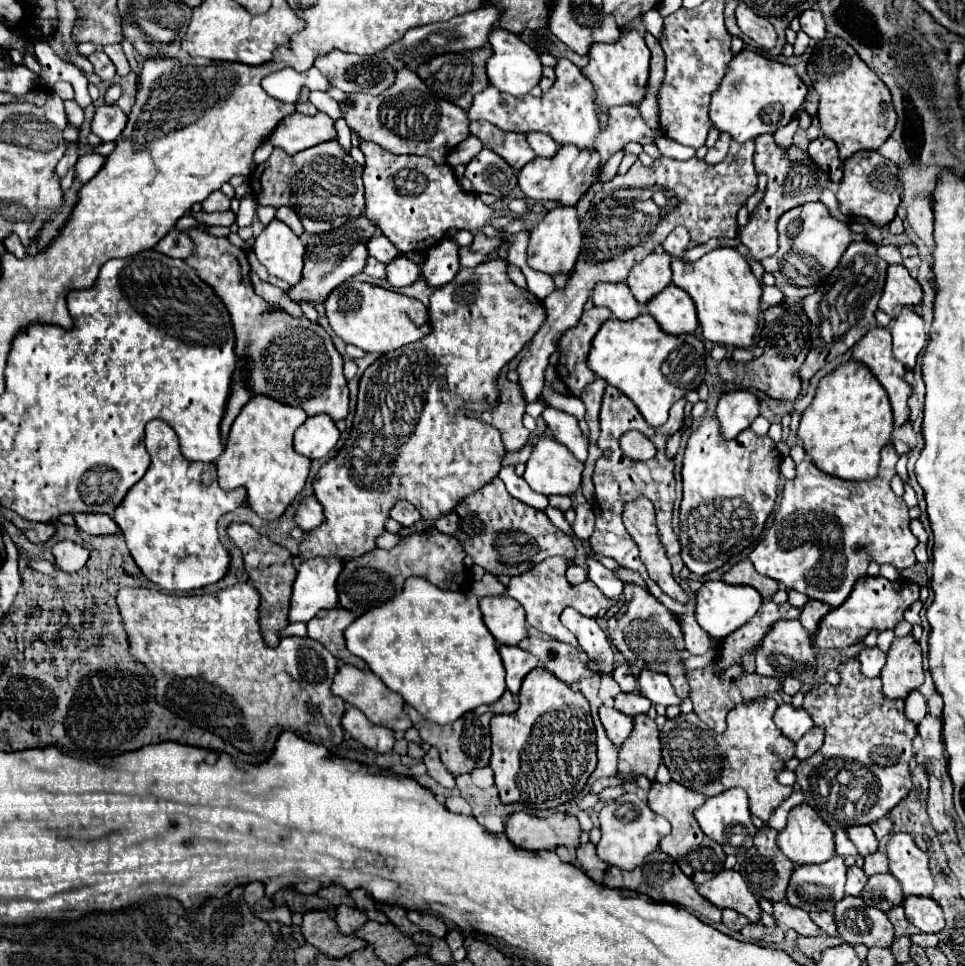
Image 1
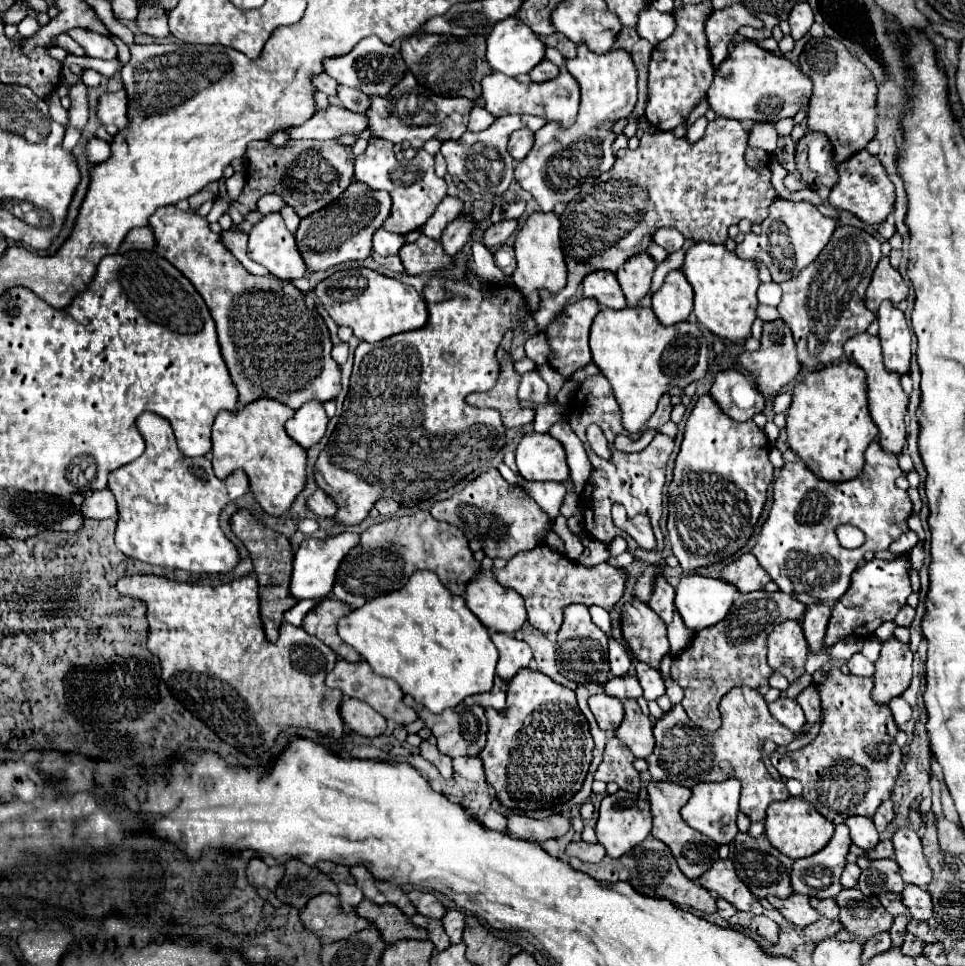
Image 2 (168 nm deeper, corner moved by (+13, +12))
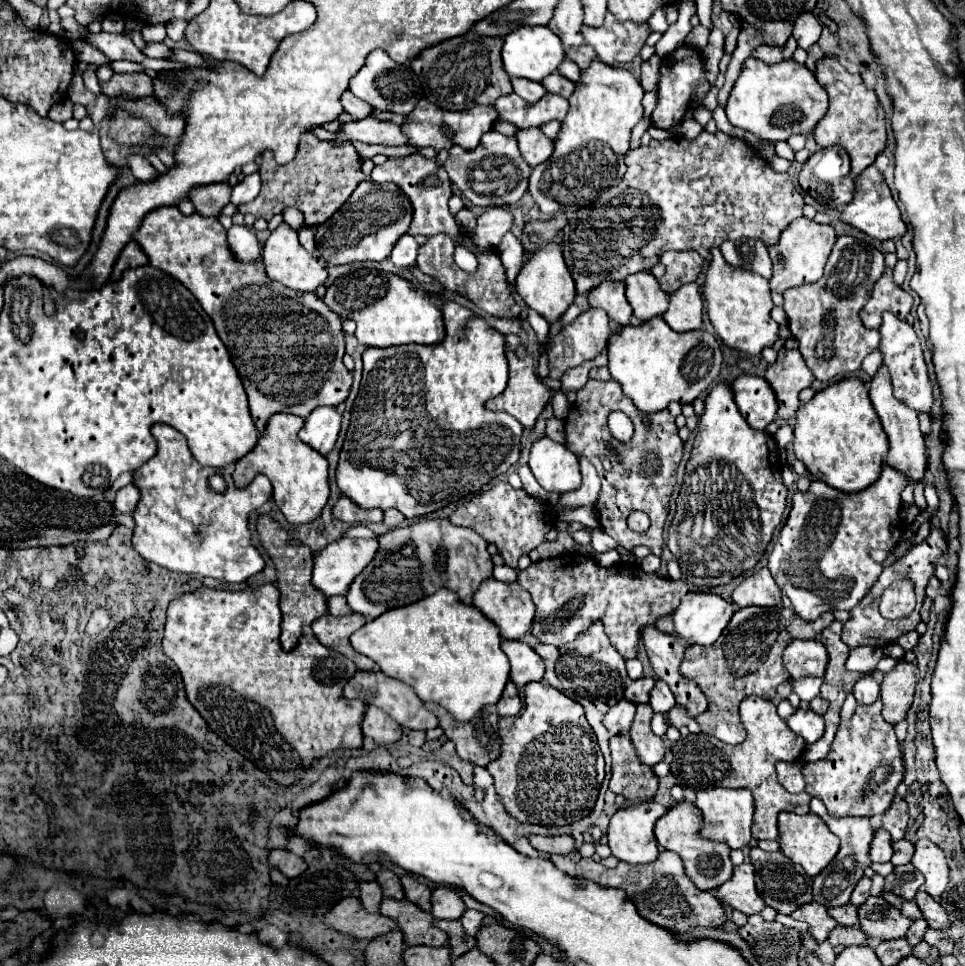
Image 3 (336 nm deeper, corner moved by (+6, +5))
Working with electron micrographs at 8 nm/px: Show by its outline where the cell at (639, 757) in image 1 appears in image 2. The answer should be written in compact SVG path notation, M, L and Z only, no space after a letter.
M625 699L623 707L625 707L625 719L619 725L619 729L615 731L615 735L619 741L623 741L631 749L631 753L635 757L647 759L655 745L653 725L651 725L649 717L639 709L635 699Z

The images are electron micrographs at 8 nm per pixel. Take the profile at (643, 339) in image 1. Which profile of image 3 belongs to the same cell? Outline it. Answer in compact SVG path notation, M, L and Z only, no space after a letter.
M652 318L640 326L624 326L620 334L612 334L608 342L608 368L616 382L620 382L622 392L632 398L636 408L646 414L654 414L666 410L670 402L692 404L702 392L706 392L714 380L718 378L722 352L720 344L710 332L704 330L690 330L690 332L674 332L662 318Z

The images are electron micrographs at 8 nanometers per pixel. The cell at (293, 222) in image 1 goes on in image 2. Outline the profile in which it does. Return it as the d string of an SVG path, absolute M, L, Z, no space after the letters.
M285 205L283 209L281 209L281 217L283 217L283 221L285 221L285 225L287 225L287 229L289 231L297 231L297 225L299 225L299 217L297 217L297 213L289 207L289 205Z

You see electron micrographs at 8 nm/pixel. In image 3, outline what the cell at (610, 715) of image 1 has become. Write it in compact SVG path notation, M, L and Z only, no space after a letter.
M618 700L608 714L604 716L604 726L610 730L610 734L628 734L632 720L636 714L636 704L632 704L630 700Z

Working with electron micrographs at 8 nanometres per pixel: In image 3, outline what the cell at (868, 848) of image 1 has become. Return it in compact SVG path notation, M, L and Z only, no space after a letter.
M880 828L872 840L872 848L870 848L870 858L872 862L890 862L892 858L892 840L888 836L888 832L884 828Z

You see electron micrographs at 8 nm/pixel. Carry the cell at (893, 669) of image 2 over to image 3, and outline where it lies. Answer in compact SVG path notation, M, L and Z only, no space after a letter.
M900 662L894 670L884 674L882 680L882 716L890 724L898 724L900 720L906 718L906 712L912 704L914 688L918 684L918 668L916 664Z

